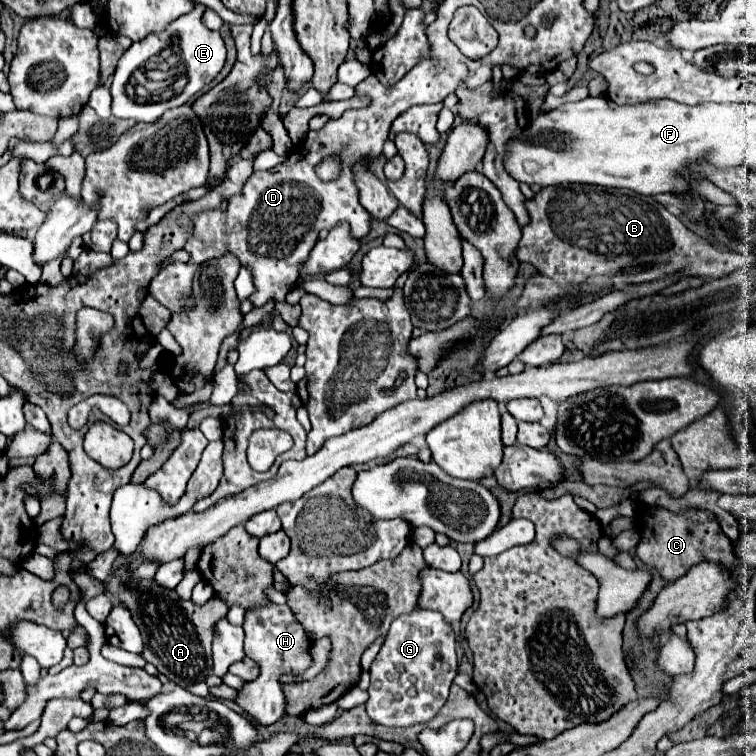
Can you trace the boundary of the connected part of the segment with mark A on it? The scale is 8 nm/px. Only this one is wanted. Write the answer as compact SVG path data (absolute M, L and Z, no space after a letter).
M124 567L116 571L106 583L106 589L128 609L132 609L134 621L140 627L144 651L142 659L156 665L160 673L164 673L170 681L180 683L180 687L188 687L204 681L212 673L212 637L216 623L226 617L228 607L222 601L212 597L206 605L196 607L192 601L180 601L180 597L170 589L160 589L154 581L134 583L130 573Z

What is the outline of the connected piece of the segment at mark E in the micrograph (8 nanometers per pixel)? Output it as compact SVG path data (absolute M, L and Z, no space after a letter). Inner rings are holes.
M196 5L194 13L178 17L176 21L172 21L172 25L164 33L150 33L148 37L144 37L140 41L134 41L128 47L128 51L120 57L118 67L114 71L114 77L112 77L112 89L110 89L112 91L112 115L116 115L120 119L134 119L138 123L140 121L152 123L158 117L162 117L164 111L184 105L190 97L194 97L204 85L208 85L222 71L224 61L226 61L224 41L222 41L218 31L210 31L202 25L202 21L200 21L202 13L204 13L204 5ZM174 61L182 61L182 65L186 69L186 79L188 79L188 83L186 83L186 87L180 95L174 95L172 99L158 101L158 103L136 103L132 97L128 97L126 83L138 67L160 69L160 65L166 63L168 69L170 69L174 65Z

